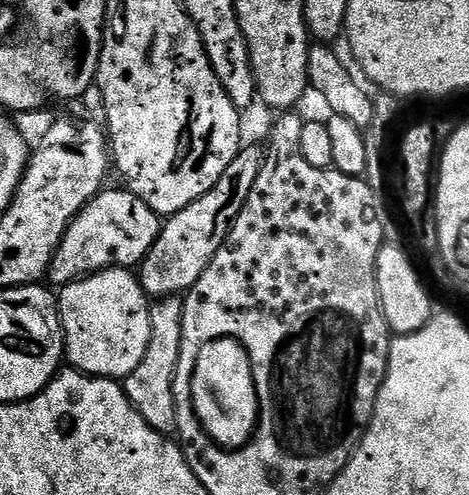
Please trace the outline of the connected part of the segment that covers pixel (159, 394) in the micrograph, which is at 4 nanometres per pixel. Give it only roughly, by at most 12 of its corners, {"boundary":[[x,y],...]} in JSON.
{"boundary":[[181,296],[152,301],[151,342],[123,387],[143,422],[177,427]]}

